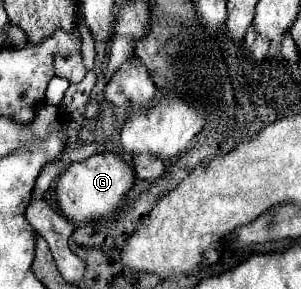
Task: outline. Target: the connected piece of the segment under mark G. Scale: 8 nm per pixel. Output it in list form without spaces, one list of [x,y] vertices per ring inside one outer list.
[[[95,154],[85,162],[73,162],[59,176],[55,194],[61,212],[75,224],[85,224],[93,218],[111,218],[121,208],[125,194],[135,182],[133,168],[113,154]]]

